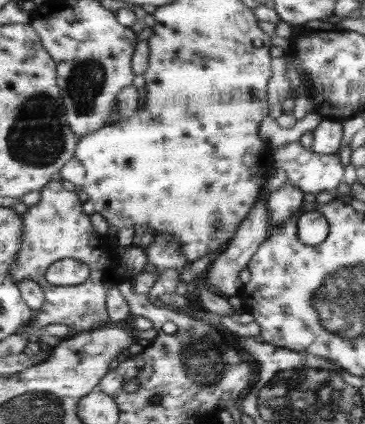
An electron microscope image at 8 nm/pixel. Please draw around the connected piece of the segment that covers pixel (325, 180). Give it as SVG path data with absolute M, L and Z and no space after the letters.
M299 141L277 146L273 154L275 170L285 170L289 183L304 192L337 189L345 174L339 155L317 154Z

